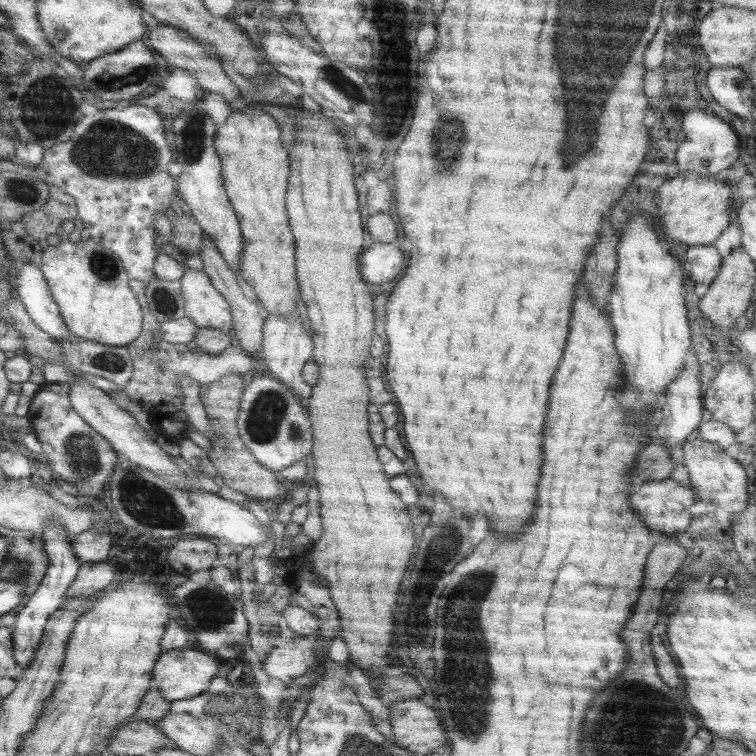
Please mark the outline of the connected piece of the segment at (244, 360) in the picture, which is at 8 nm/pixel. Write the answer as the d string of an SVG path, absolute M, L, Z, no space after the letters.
M133 278L128 280L128 286L136 296L143 313L143 325L141 333L129 344L127 349L133 362L133 373L130 380L123 386L122 392L130 398L132 402L148 403L158 406L160 403L182 397L179 378L199 382L201 386L206 386L219 378L225 377L226 374L239 374L248 378L255 373L255 358L250 356L246 351L240 350L236 343L227 348L218 356L210 356L199 349L188 349L184 344L170 344L161 337L161 323L148 309L148 300L146 299L145 286L148 282L140 282Z

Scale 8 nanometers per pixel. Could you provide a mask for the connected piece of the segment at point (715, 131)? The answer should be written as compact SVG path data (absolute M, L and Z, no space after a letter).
M692 108L683 113L680 129L686 138L679 145L675 154L675 164L678 165L680 172L692 171L692 173L717 176L721 170L730 168L737 159L742 157L740 151L742 138L738 136L741 134L740 129L714 114Z

